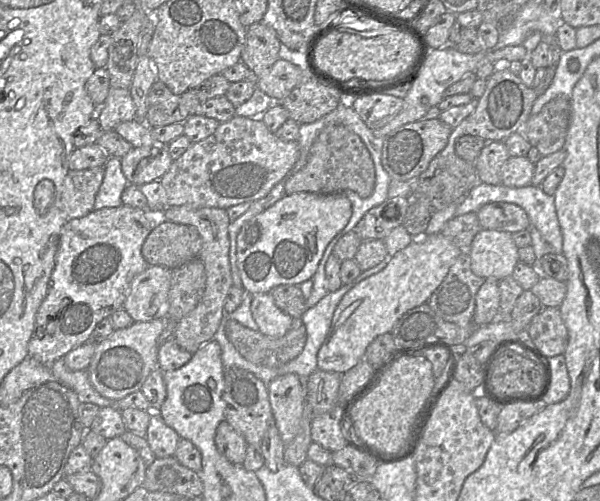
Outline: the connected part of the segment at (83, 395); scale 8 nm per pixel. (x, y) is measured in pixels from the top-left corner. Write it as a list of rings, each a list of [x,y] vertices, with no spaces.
[[[63,357],[49,366],[55,377],[72,389],[81,403],[92,403],[98,407],[114,406],[115,401],[101,396],[91,385],[88,372],[85,370],[73,371],[66,367]]]

